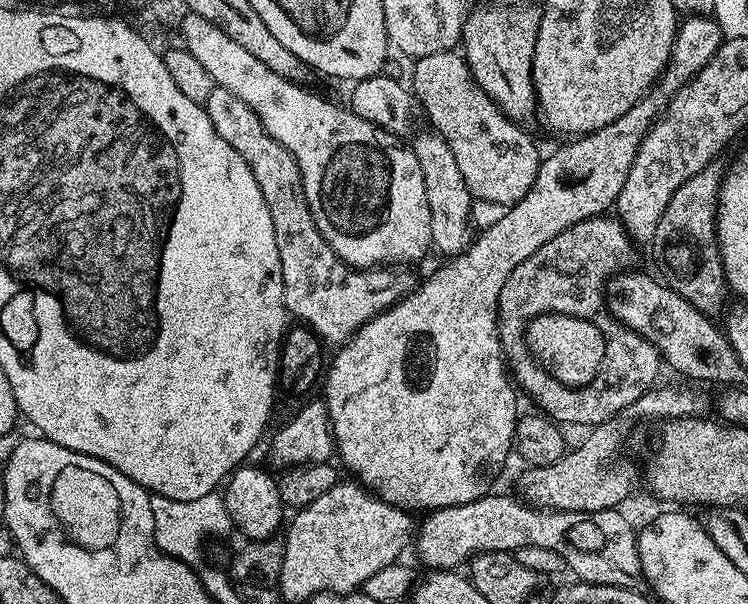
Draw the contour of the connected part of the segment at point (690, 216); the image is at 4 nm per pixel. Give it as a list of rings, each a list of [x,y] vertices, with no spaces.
[[[716,162],[707,164],[701,172],[694,174],[694,178],[682,182],[682,186],[678,186],[678,190],[674,190],[674,198],[670,198],[670,206],[666,206],[666,214],[662,214],[656,227],[654,241],[656,252],[660,255],[665,270],[668,271],[669,278],[667,277],[667,279],[670,281],[672,289],[682,298],[686,298],[686,302],[694,305],[699,312],[704,312],[713,318],[719,317],[720,311],[720,315],[725,311],[726,305],[729,303],[729,301],[727,302],[728,296],[730,297],[728,282],[724,278],[724,263],[720,253],[720,243],[716,237],[720,183],[724,180],[725,174],[725,169],[719,168],[718,165],[719,163]]]

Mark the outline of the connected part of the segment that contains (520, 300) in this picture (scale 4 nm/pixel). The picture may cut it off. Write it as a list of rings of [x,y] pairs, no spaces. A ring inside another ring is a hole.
[[[615,215],[592,216],[573,228],[562,230],[562,234],[546,242],[542,250],[534,250],[534,254],[530,254],[530,258],[519,264],[510,278],[506,278],[500,291],[498,327],[506,367],[518,384],[520,379],[519,387],[528,391],[529,398],[541,404],[545,408],[541,409],[562,426],[595,426],[617,419],[621,415],[619,412],[627,413],[638,398],[651,392],[659,381],[656,379],[662,369],[660,352],[649,340],[615,319],[606,307],[604,283],[608,280],[612,260],[622,259],[632,247],[632,237]],[[544,313],[570,315],[588,320],[600,328],[605,338],[605,358],[597,376],[588,385],[568,388],[553,379],[529,351],[524,331],[530,320]]]

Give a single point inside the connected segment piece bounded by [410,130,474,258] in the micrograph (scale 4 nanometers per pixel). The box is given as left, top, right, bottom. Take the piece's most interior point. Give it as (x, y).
(450, 200)

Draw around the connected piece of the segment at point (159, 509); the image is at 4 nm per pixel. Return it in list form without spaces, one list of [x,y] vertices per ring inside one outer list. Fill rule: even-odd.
[[[217,491],[202,495],[201,498],[190,499],[189,502],[166,498],[165,495],[151,495],[150,508],[154,519],[155,544],[164,555],[172,556],[195,568],[200,566],[204,540],[210,537],[220,538],[233,529],[224,497]]]

